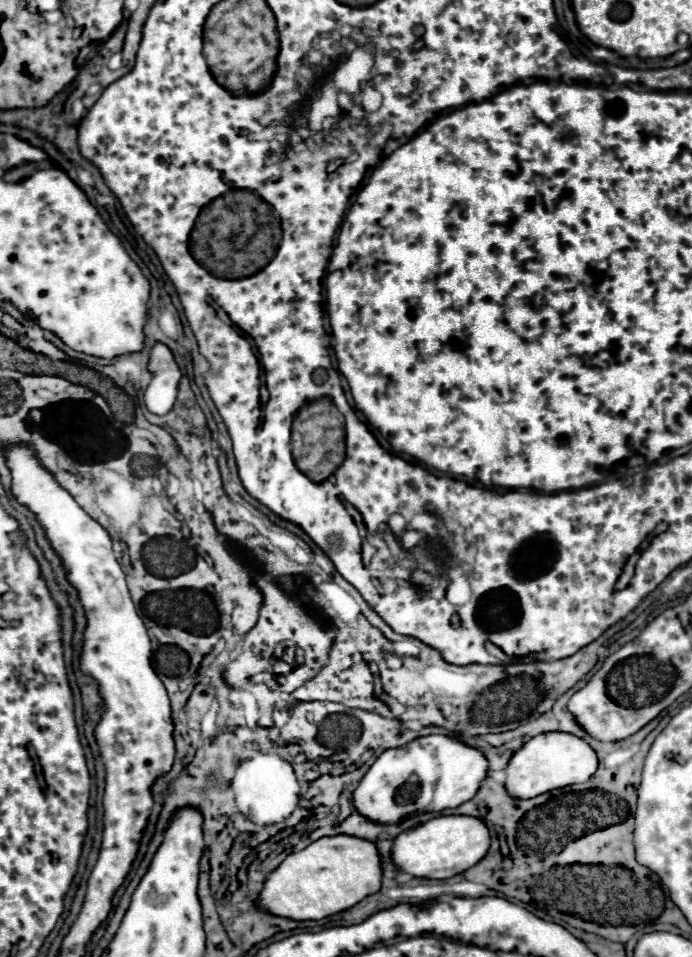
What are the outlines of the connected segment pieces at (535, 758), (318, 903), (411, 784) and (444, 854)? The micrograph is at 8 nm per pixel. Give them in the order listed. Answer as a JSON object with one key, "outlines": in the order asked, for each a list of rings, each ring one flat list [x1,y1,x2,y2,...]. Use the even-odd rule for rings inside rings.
{"outlines":[[[547,732,531,738,509,762,505,788,515,798,535,798,549,790,565,788,577,782,587,782,599,766,595,750,569,732]],[[337,834,329,838,319,838,317,842,309,844,305,850,297,854,289,854,281,862,281,866,267,876,259,902,265,910,277,916,285,916,293,920,321,920,325,916,343,912,359,904,363,898,371,894,377,894,381,890,381,878,383,878,381,860,379,860,379,850,375,848,375,844,371,844,371,840,359,840,357,836]],[[423,736,413,740,411,744,389,748,375,760,375,764,369,768,369,772,363,776,357,790,353,792,355,808,361,816,367,816,381,824,401,822,413,812,441,812,447,808,457,808,459,804,471,800,477,794,479,786,487,776,487,770,487,758,477,748,471,748,469,744,463,744,449,736]],[[435,816,425,824,401,832,395,838,393,862,399,870,417,878,451,878,475,866,485,858,491,846,491,834,483,820,475,816]]]}

